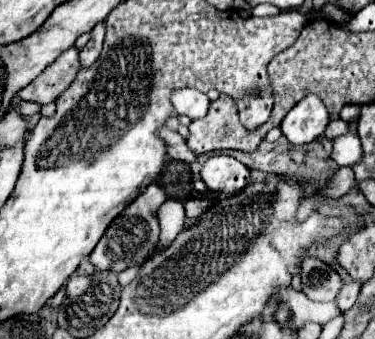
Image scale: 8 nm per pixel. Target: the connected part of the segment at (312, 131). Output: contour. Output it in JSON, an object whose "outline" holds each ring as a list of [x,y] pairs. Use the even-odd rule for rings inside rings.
{"outline":[[[306,95],[288,111],[280,129],[292,145],[306,145],[318,139],[328,123],[330,115],[324,103],[316,95]]]}

